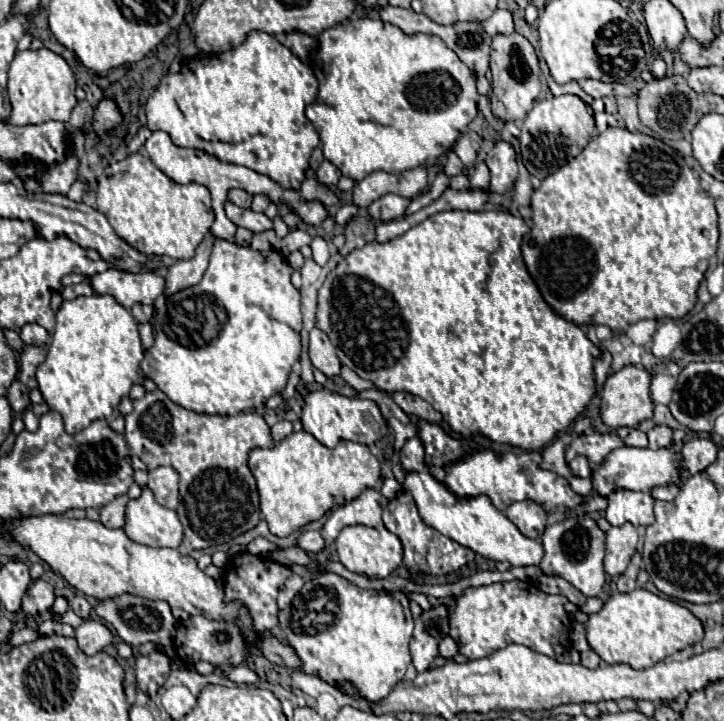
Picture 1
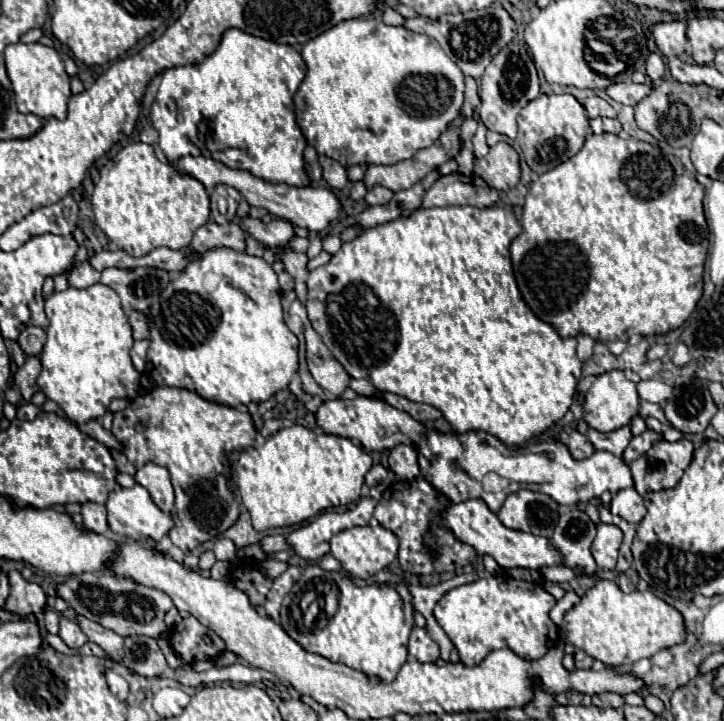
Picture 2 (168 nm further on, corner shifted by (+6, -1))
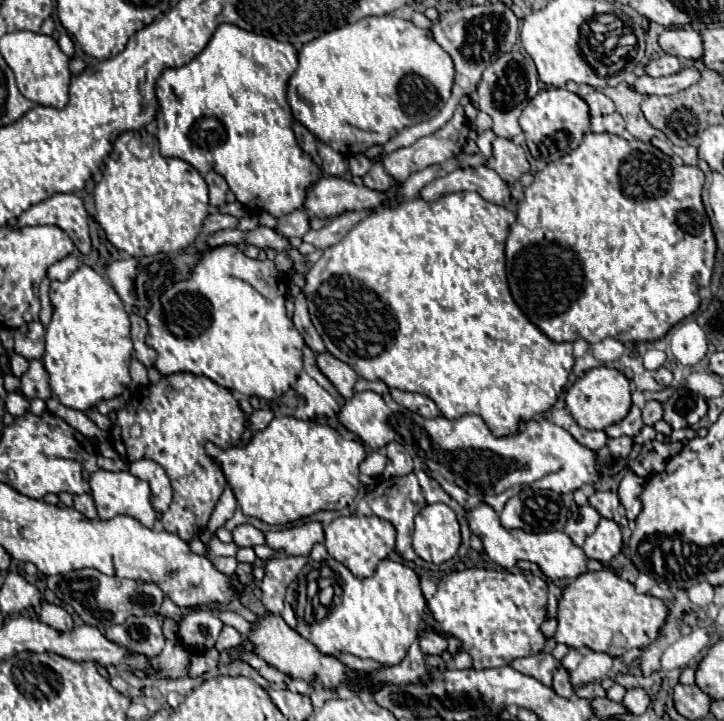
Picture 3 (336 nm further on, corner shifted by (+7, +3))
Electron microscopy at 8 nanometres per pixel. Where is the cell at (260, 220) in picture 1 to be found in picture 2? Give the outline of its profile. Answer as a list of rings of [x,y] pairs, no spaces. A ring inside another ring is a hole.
[[[247,217],[241,223],[245,225],[245,229],[247,229],[247,233],[251,237],[255,237],[261,243],[265,243],[267,247],[285,245],[295,237],[295,227],[285,219],[273,219],[271,223],[263,223],[259,219]]]

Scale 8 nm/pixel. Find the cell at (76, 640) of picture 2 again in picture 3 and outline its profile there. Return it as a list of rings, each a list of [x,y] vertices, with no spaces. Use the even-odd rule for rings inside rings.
[[[42,603],[42,611],[40,611],[40,619],[54,627],[54,629],[60,629],[60,631],[68,631],[68,629],[74,629],[74,619],[58,605],[50,605],[50,603]]]

